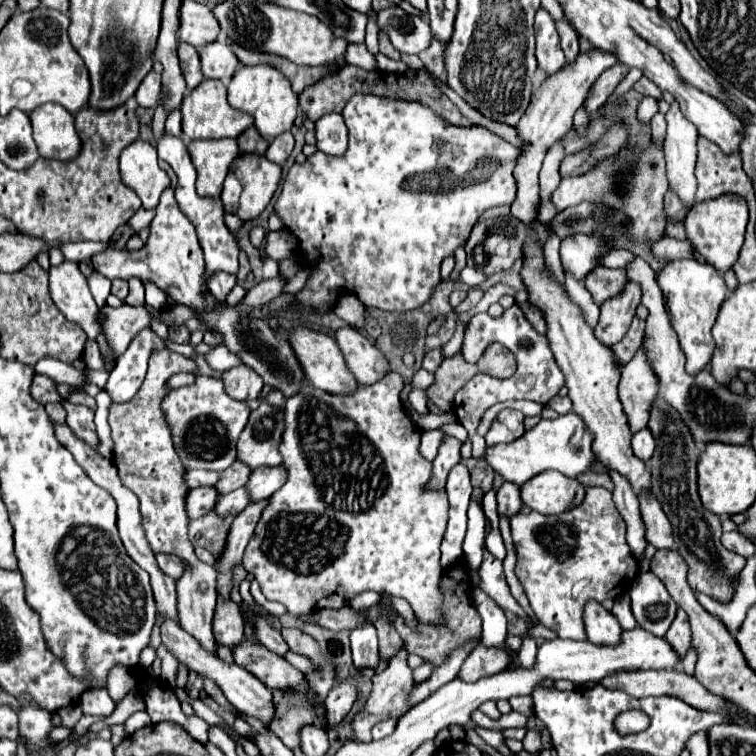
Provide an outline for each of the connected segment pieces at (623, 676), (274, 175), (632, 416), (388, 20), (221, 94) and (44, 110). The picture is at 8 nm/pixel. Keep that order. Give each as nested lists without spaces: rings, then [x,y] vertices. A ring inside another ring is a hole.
[[[633,671],[633,673],[615,673],[601,679],[601,685],[607,689],[621,689],[633,697],[649,697],[649,695],[671,695],[695,709],[705,711],[725,711],[725,699],[719,695],[709,693],[695,677],[689,677],[679,671]]]
[[[239,155],[223,183],[221,201],[227,213],[237,215],[241,221],[249,221],[259,217],[259,213],[267,207],[273,193],[277,191],[277,185],[281,181],[281,167],[277,163],[271,163],[263,155]]]
[[[639,347],[635,357],[623,365],[619,383],[619,399],[631,431],[647,427],[653,397],[657,397],[657,375],[649,369],[645,347]]]
[[[389,7],[377,13],[379,29],[389,33],[391,43],[401,53],[421,53],[431,43],[431,29],[427,19],[407,15],[401,7]]]
[[[205,79],[193,89],[181,103],[183,115],[183,137],[187,141],[195,139],[221,139],[221,137],[239,137],[249,125],[253,125],[253,117],[243,111],[233,109],[227,103],[227,87],[221,81]]]
[[[45,103],[29,115],[33,123],[33,137],[41,157],[71,161],[81,151],[81,139],[75,129],[73,115],[57,105]]]

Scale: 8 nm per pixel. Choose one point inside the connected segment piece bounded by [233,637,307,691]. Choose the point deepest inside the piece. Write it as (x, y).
(274, 671)

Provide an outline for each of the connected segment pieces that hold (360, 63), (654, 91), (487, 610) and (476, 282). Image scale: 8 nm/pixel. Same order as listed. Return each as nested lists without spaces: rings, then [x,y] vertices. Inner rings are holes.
[[[349,45],[345,53],[345,61],[363,69],[377,69],[375,57],[367,51],[365,45]]]
[[[641,77],[637,83],[635,83],[635,87],[633,87],[635,91],[639,91],[641,95],[651,95],[651,97],[655,97],[657,101],[659,99],[663,99],[663,91],[661,89],[657,89],[657,85],[653,85],[653,81],[649,81],[647,77]]]
[[[471,587],[469,597],[473,597],[473,607],[481,615],[481,643],[489,645],[489,647],[497,647],[497,641],[499,641],[501,645],[505,645],[505,613],[503,609],[479,587]]]
[[[465,267],[461,271],[461,281],[465,285],[469,285],[469,287],[481,287],[487,281],[487,275],[481,273],[481,271],[477,271],[477,269],[473,269],[473,267]]]

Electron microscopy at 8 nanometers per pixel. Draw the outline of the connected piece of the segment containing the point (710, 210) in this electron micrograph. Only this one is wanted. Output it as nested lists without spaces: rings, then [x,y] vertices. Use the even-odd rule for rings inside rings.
[[[721,195],[711,201],[697,203],[685,217],[685,229],[691,245],[719,271],[729,271],[741,251],[747,227],[747,203],[739,195]]]

